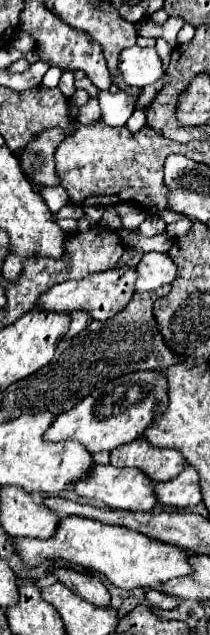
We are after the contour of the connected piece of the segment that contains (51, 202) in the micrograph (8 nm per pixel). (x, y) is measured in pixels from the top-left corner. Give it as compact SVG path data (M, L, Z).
M61 186L42 187L39 193L53 213L58 212L63 206L68 204L68 194Z

